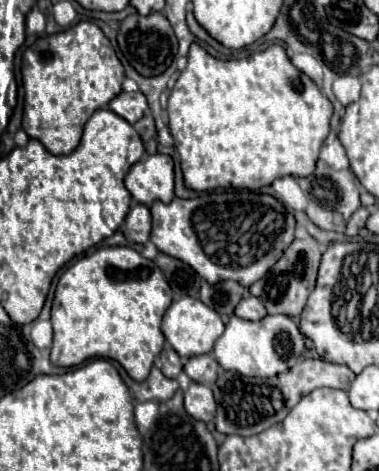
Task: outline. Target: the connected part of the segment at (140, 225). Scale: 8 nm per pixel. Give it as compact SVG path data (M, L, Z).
M135 203L125 219L125 239L129 243L147 243L149 241L149 231L151 231L151 211L147 205Z

